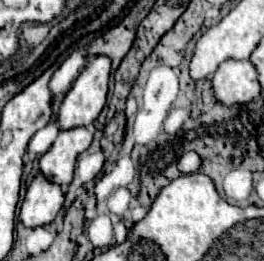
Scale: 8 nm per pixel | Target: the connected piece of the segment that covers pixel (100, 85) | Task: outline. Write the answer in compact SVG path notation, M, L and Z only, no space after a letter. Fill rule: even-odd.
M98 56L84 72L76 78L70 92L60 104L58 126L60 130L70 130L78 126L92 126L100 116L110 80L110 58Z

